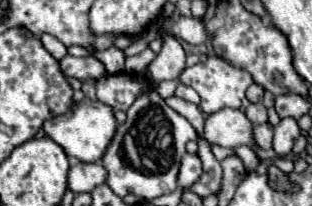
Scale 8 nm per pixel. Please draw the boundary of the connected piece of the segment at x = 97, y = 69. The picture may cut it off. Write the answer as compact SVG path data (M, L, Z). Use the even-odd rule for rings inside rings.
M67 55L59 63L61 63L61 71L67 77L77 77L81 81L85 81L85 79L99 79L99 77L107 75L105 65L97 57L93 57L93 55L89 55L89 57Z

